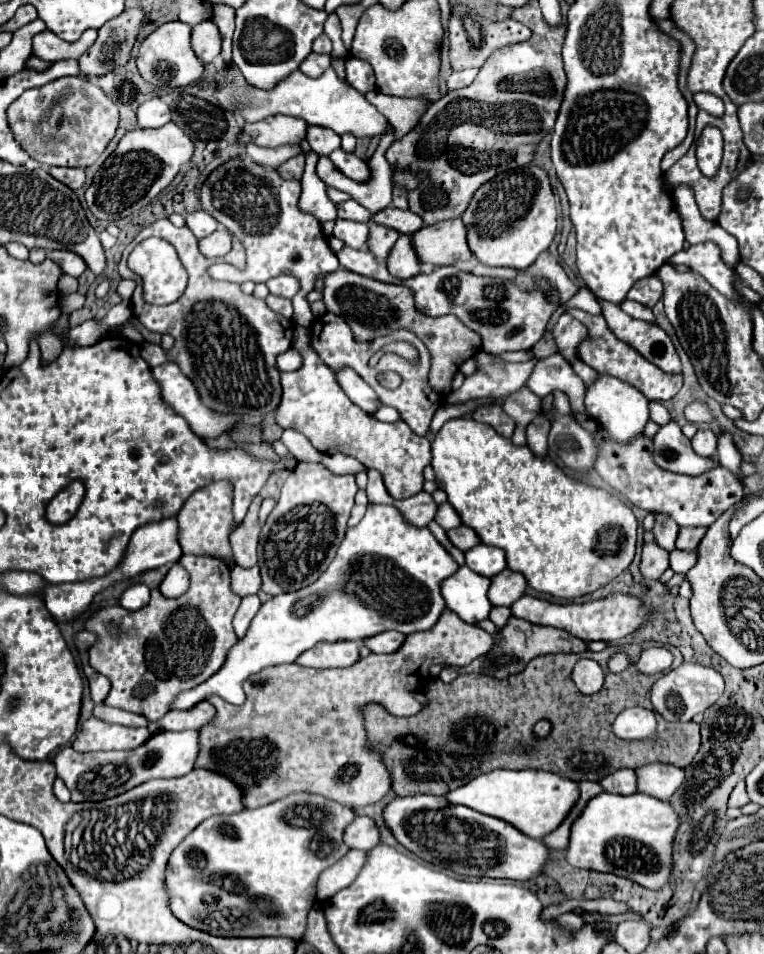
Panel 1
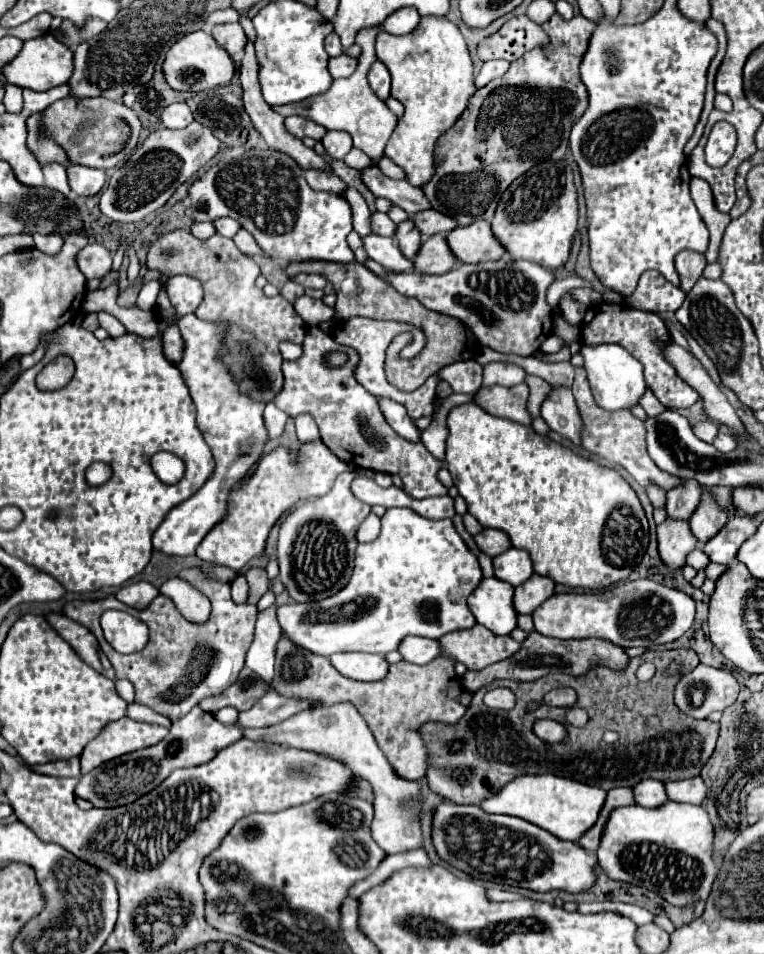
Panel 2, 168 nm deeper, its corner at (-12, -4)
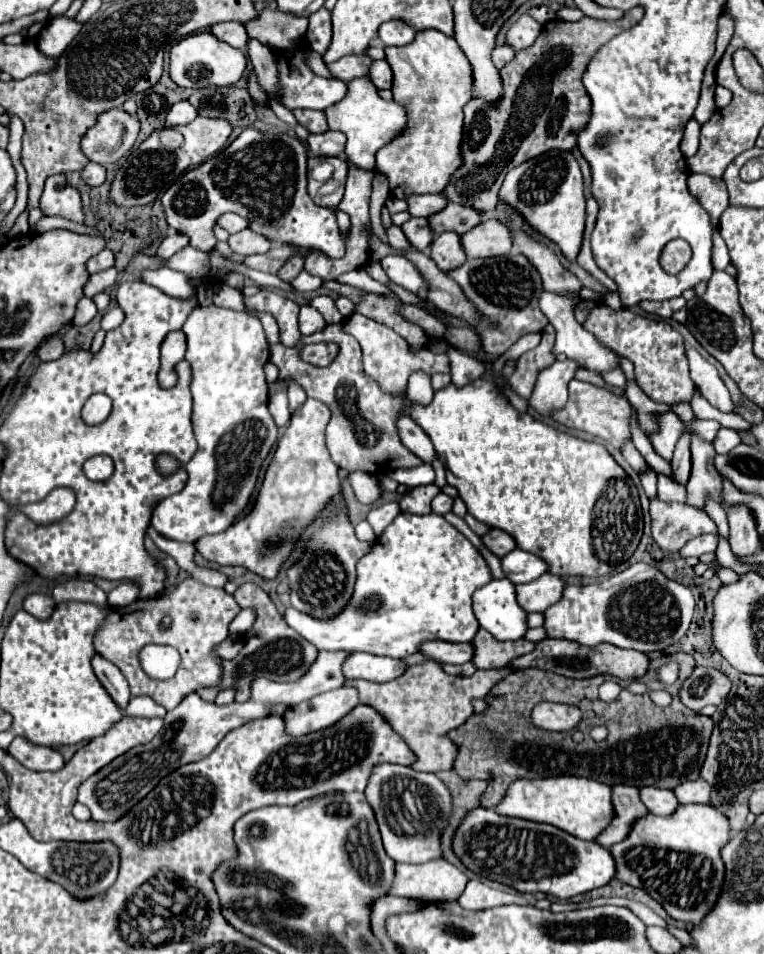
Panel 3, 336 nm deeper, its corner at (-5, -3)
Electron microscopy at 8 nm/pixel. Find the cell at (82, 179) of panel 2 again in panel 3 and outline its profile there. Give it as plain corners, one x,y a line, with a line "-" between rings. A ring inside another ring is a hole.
88,163
88,165
82,169
82,179
86,181
86,185
98,187
98,185
102,185
104,179
106,179
106,169
104,169
102,165

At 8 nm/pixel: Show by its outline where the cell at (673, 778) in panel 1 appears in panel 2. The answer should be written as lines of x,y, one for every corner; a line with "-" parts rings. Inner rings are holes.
697,778
689,780
677,780
677,782
667,782
667,796
673,802
685,802
685,804
701,804
703,798
707,796
707,786
705,782

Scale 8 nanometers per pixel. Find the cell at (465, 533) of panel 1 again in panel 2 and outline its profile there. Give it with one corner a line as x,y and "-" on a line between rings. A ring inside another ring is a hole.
487,528
487,530
483,530
481,534
475,536
475,542
477,542
477,546
479,546
485,554
489,554
491,558
495,558
495,556
499,556
499,554
503,554
505,550
511,548
509,536
507,536
503,530
491,530
491,528

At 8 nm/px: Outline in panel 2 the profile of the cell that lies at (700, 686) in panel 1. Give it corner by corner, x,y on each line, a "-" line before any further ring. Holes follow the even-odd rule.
699,664
695,670
681,676
679,684
675,686
675,704
691,718
707,718
711,712
725,710
727,706
731,706
737,700
737,694
739,694
739,684
731,672

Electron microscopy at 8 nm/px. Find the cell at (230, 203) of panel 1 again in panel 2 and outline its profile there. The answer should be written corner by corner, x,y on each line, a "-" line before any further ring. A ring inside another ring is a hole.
253,148
245,150
237,158
229,162
217,162
211,166
203,176
199,176
187,190
189,198
189,214
195,222
207,222
217,220
221,216
231,216
241,222
245,230
253,234
265,256
273,258
277,264
285,266
293,260
331,260
331,262
353,262
355,256
351,248
347,246
347,234
351,228
351,206
345,202
343,196
327,194
327,192
315,192
305,182
305,172
293,158
287,154
281,154
277,150

